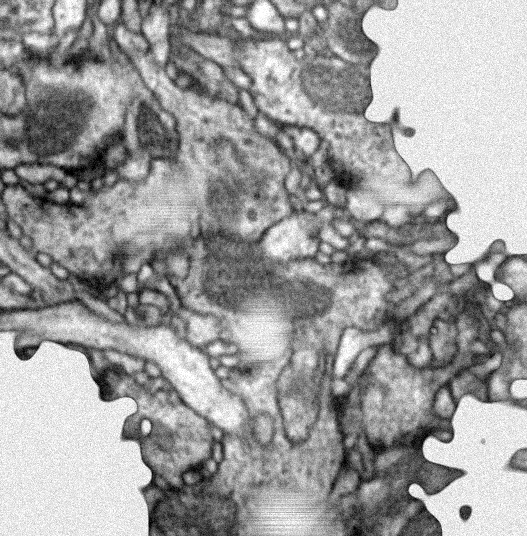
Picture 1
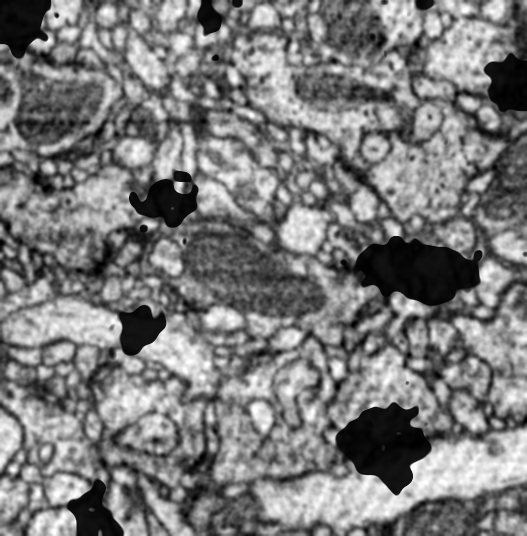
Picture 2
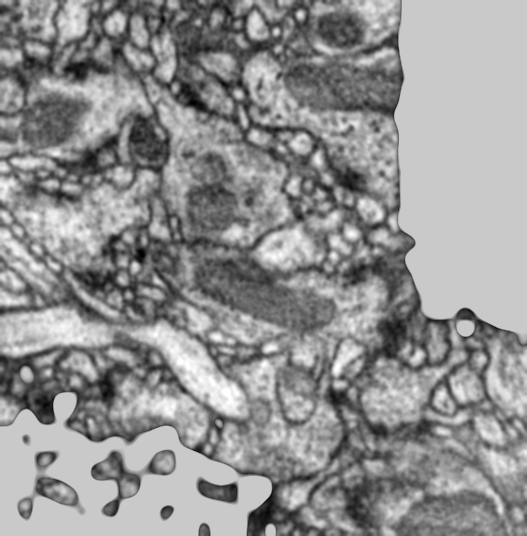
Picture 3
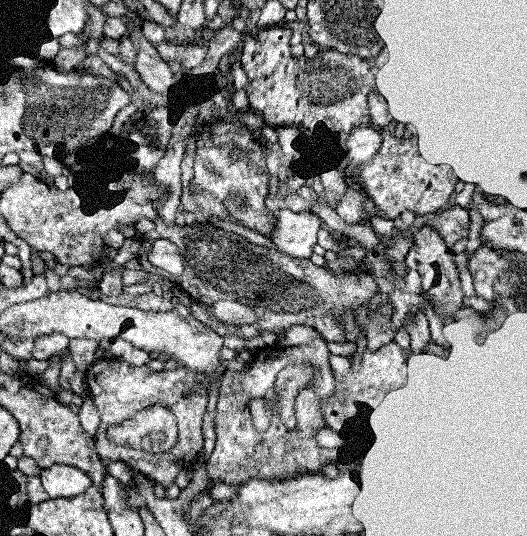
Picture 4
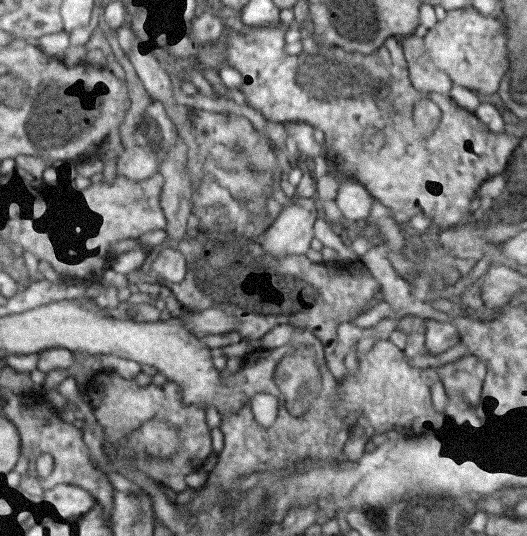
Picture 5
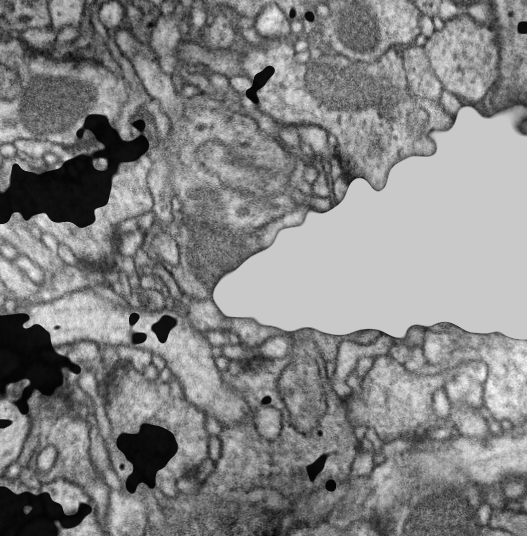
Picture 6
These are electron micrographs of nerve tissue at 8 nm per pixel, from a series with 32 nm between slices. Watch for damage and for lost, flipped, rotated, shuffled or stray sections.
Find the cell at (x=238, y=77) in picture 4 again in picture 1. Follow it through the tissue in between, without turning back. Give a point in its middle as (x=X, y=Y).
(x=242, y=80)

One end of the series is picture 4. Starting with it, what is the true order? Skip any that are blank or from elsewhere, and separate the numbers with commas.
4, 2, 5, 6, 1, 3

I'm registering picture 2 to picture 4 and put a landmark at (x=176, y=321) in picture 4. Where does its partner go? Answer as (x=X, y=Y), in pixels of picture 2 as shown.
(x=170, y=329)

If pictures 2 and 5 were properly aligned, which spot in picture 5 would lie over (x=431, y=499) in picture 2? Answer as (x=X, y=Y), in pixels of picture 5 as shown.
(x=424, y=494)

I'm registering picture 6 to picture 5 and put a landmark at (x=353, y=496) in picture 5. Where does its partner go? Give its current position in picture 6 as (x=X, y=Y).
(x=363, y=511)

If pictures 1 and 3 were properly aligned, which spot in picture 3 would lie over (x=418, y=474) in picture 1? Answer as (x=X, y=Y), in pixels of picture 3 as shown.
(x=424, y=464)

